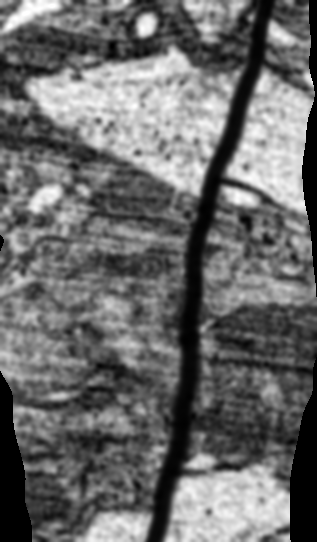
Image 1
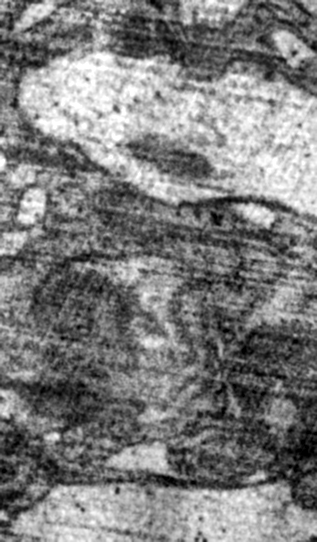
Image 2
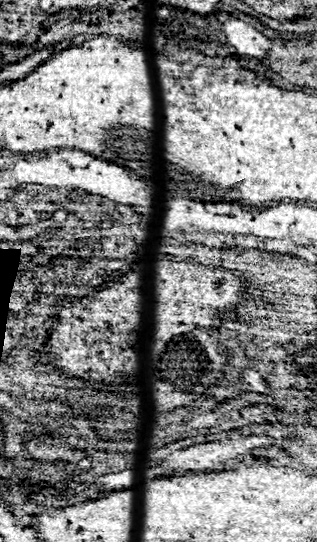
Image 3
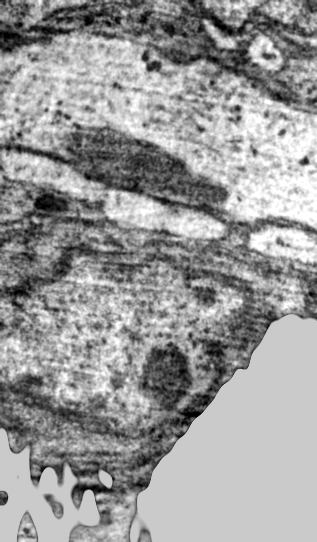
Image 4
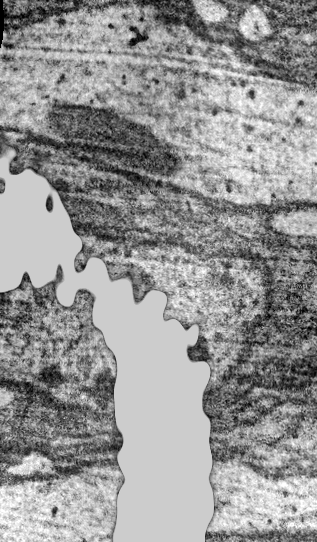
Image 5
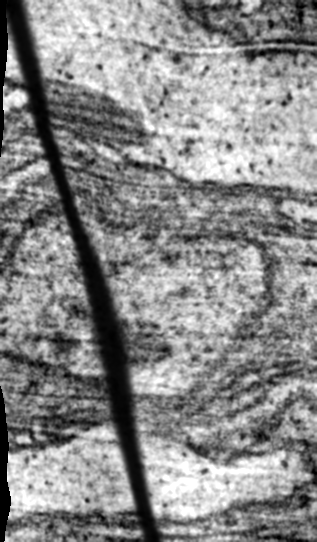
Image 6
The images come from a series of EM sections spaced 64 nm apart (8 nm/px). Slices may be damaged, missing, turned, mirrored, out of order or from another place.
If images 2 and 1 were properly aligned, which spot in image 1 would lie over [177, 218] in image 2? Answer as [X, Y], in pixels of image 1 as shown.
[188, 209]

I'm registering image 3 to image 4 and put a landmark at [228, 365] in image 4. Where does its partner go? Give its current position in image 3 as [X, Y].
[248, 351]

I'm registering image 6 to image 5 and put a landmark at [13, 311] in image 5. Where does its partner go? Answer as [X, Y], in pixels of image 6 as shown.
[22, 272]

